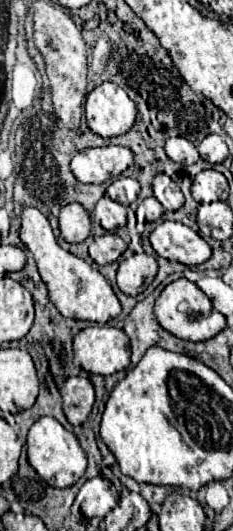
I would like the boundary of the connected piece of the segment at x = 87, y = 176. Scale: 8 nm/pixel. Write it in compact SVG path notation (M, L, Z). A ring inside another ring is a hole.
M102 146L78 152L70 168L84 184L102 184L122 174L132 164L132 150L126 146Z

